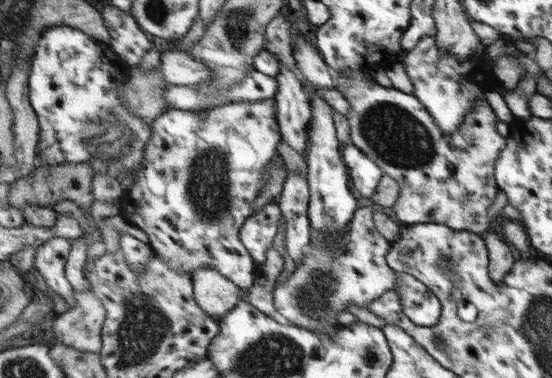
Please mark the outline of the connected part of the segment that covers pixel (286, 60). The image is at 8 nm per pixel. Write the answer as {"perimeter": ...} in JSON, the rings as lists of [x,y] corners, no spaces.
{"perimeter":[[[276,16],[270,20],[270,24],[266,26],[264,32],[264,44],[266,44],[266,52],[273,55],[283,67],[296,71],[296,63],[292,57],[290,45],[290,22],[288,16]]]}

